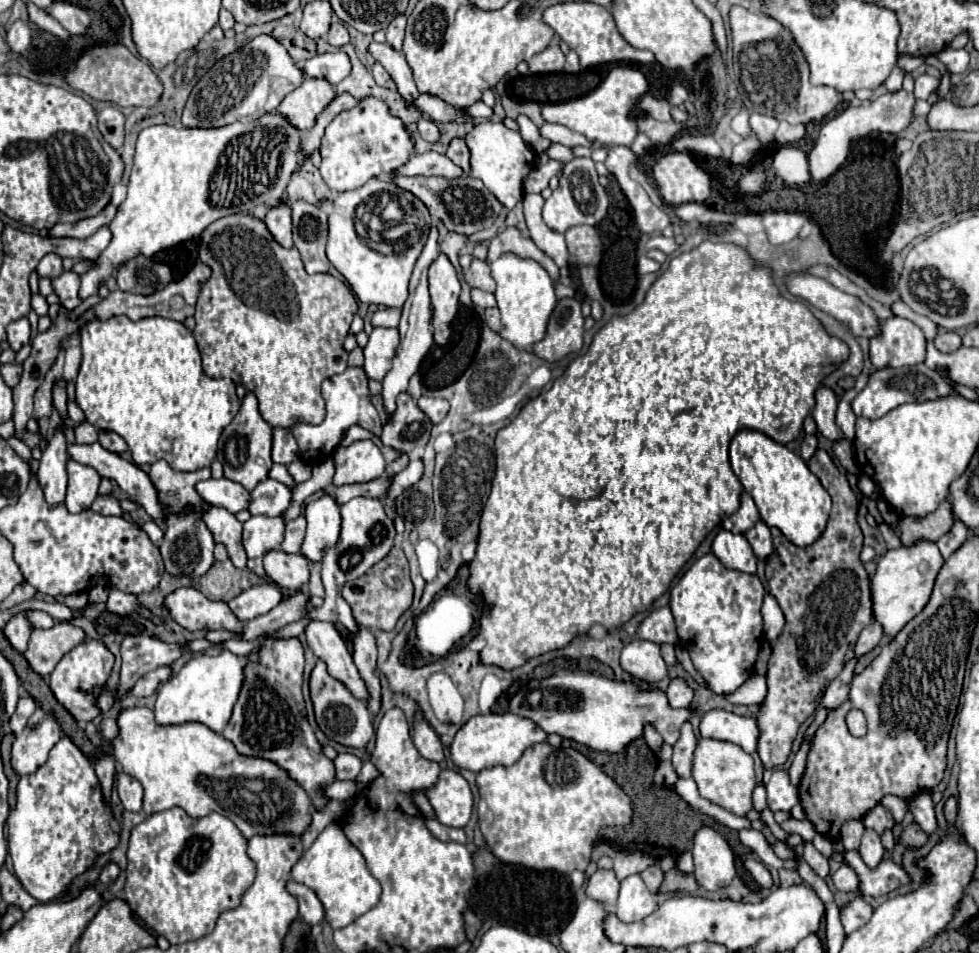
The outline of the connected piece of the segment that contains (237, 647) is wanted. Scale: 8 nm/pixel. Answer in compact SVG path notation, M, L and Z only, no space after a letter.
M264 637L254 639L254 641L226 641L220 647L230 649L236 655L250 655L250 653L256 653L262 647L262 643L264 643Z

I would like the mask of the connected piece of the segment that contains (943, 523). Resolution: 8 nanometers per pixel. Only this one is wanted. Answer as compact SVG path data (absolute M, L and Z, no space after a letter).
M942 501L938 509L926 515L924 519L916 519L916 517L900 519L900 539L902 539L902 545L906 547L918 543L920 539L938 541L944 533L952 529L952 525L954 525L952 505L948 501Z

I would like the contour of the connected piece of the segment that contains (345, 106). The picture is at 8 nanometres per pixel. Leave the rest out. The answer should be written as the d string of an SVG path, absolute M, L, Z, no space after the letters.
M338 93L338 95L328 103L328 107L316 117L316 123L314 123L314 127L306 133L306 137L322 137L326 125L328 125L336 115L340 115L342 111L348 111L348 109L352 109L352 107L356 107L356 105L358 105L358 101L356 101L350 93Z

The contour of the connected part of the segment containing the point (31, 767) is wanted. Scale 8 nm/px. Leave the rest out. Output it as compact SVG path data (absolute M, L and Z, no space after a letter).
M42 707L34 711L26 729L16 737L12 745L12 767L18 775L34 773L46 763L50 749L60 739L60 725Z

